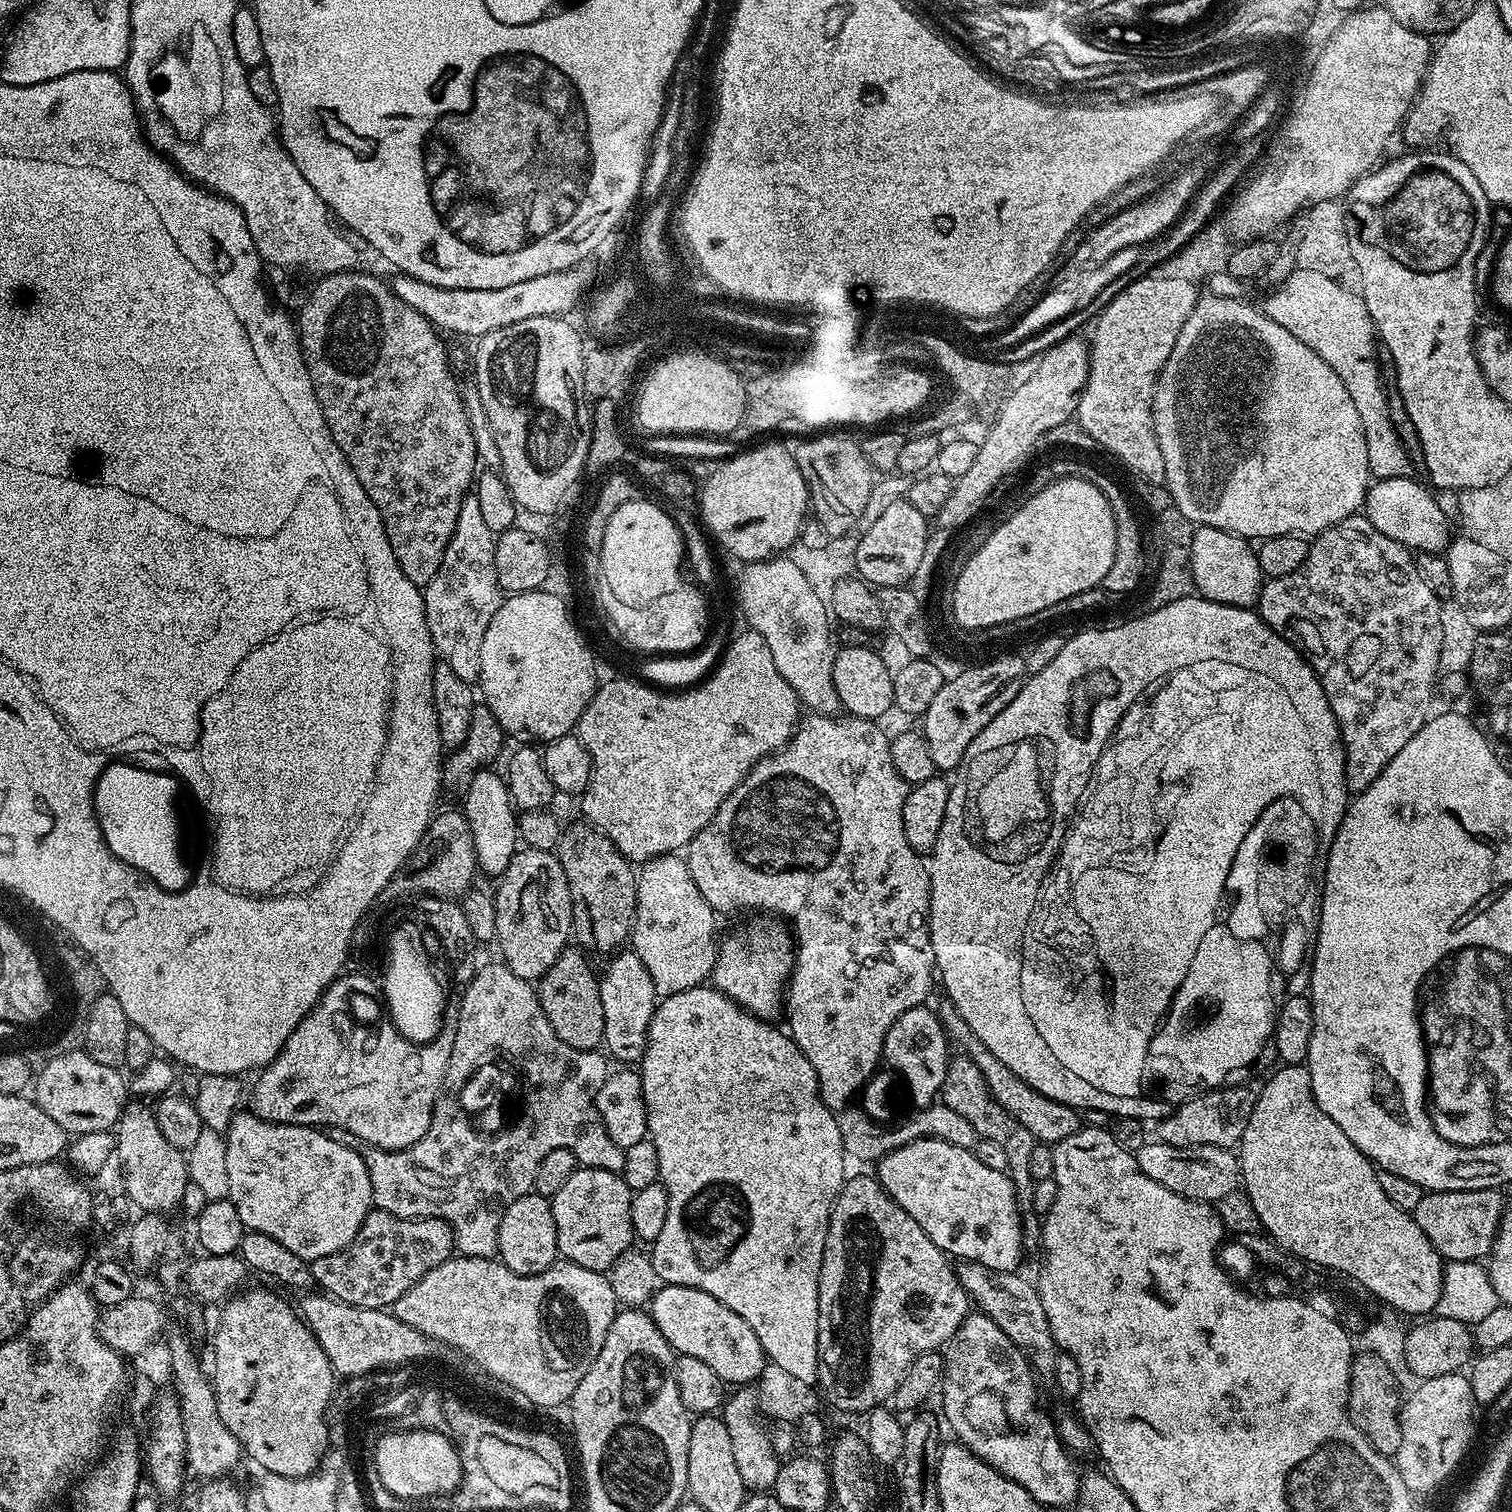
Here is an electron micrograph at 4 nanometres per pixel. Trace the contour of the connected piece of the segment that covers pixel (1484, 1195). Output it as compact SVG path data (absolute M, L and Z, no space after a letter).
M1483 1188L1477 1192L1429 1192L1412 1216L1422 1226L1422 1234L1430 1238L1434 1250L1445 1260L1483 1261L1491 1253L1492 1242L1504 1211L1506 1197L1500 1188Z

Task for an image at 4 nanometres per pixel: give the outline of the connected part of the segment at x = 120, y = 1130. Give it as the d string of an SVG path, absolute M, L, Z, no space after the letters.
M142 1100L124 1105L116 1125L115 1153L124 1174L123 1191L133 1207L139 1211L171 1213L188 1191L188 1163L185 1153L167 1142L158 1127L155 1111Z

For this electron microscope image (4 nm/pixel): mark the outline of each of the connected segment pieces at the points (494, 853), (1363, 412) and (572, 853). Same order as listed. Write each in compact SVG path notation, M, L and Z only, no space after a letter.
M476 771L473 781L463 793L462 811L470 826L477 869L483 875L485 872L492 878L499 878L506 866L510 866L521 843L520 826L517 809L513 805L511 794L508 793L507 779L501 773L499 776L498 773L490 771Z
M1302 272L1293 276L1281 289L1280 293L1263 298L1262 310L1278 326L1290 330L1298 342L1306 342L1338 378L1342 378L1342 386L1350 390L1350 398L1354 398L1354 407L1358 409L1358 418L1362 418L1362 430L1366 434L1366 454L1369 473L1376 480L1389 480L1395 476L1409 475L1409 458L1406 451L1406 444L1401 439L1401 433L1393 427L1389 427L1388 419L1385 416L1383 396L1380 396L1380 390L1376 382L1375 364L1372 363L1371 357L1371 329L1368 327L1368 318L1365 315L1364 307L1361 307L1360 300L1353 296L1347 295L1343 291L1337 290L1332 283L1328 283L1323 276L1312 275L1312 272Z
M587 822L579 823L561 831L554 849L570 890L574 936L580 939L579 947L589 953L612 954L629 943L636 923L638 872L633 861L624 857L610 838Z

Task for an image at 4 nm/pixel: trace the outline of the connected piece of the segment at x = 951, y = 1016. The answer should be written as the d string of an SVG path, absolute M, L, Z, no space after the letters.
M947 998L941 1000L938 1015L945 1036L953 1045L960 1044L959 1051L968 1056L974 1062L974 1066L978 1066L978 1070L982 1070L982 1078L986 1078L986 1086L990 1090L990 1094L998 1102L998 1106L1002 1106L1006 1110L1006 1114L1010 1114L1023 1128L1030 1130L1030 1134L1036 1141L1049 1146L1054 1146L1066 1138L1070 1138L1070 1134L1080 1131L1082 1127L1081 1113L1077 1109L1066 1106L1062 1102L1054 1102L1050 1098L1038 1094L1038 1090L1026 1086L1026 1082L1022 1082L1022 1078L1018 1078L1018 1074L1014 1074L1014 1070L1002 1066L1002 1062L998 1062L998 1058L994 1058L994 1054L990 1054L990 1050L986 1050L986 1046L982 1046L982 1038L978 1038L978 1034L974 1034L974 1030L970 1030L970 1026L966 1026L966 1018L962 1018L962 1014L958 1014L958 1010L952 1005L951 1000Z

